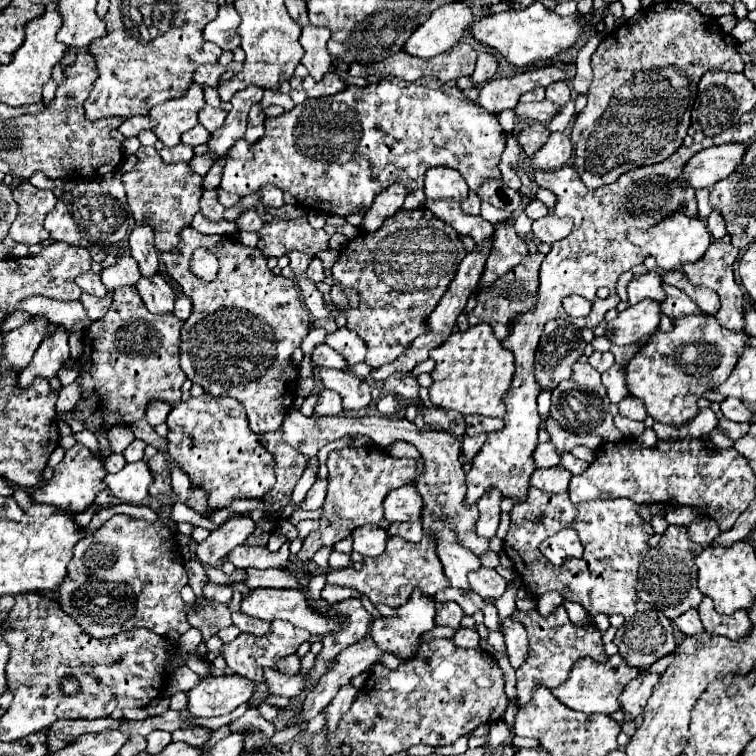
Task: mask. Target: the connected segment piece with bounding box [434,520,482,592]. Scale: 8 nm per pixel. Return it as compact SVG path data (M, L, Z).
M446 520L434 522L434 540L440 562L444 566L444 574L450 580L450 586L468 592L470 590L468 574L482 566L480 558L456 542L456 536Z

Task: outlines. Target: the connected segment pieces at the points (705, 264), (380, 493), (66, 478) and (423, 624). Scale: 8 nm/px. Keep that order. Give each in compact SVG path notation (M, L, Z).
M726 234L722 240L716 240L706 256L702 256L702 260L698 260L698 264L684 264L682 270L686 274L686 278L692 282L692 284L698 284L698 286L708 286L708 288L714 288L720 296L720 310L716 314L716 320L718 324L722 324L724 328L732 330L732 332L740 332L744 328L744 294L742 294L742 288L736 284L734 280L734 262L738 258L738 250L732 246L730 242L730 236Z
M370 444L362 448L342 448L328 456L328 492L324 500L324 514L320 518L320 528L304 538L300 560L310 560L322 546L332 546L342 538L350 536L360 524L374 524L384 518L382 502L388 492L410 484L418 476L418 462L410 458L394 458L386 448Z
M76 442L72 448L66 450L64 460L54 468L54 476L52 480L42 486L40 494L38 488L32 492L32 498L36 502L50 502L52 506L60 508L66 514L76 514L76 512L84 512L88 506L92 506L94 498L98 496L100 490L106 488L106 484L102 482L102 478L106 476L106 468L102 458L98 458L96 454L92 454L86 446L82 446L80 442Z
M414 590L410 600L398 608L396 618L378 618L372 622L370 636L382 652L392 652L400 660L410 660L418 652L424 632L434 628L434 600Z

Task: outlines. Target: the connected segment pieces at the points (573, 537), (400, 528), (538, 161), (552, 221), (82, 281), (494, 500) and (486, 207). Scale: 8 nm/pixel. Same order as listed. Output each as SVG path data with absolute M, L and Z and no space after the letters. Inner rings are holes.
M562 528L556 536L544 540L540 544L540 552L548 558L548 562L558 566L568 558L580 558L584 548L582 548L582 542L578 540L578 534L574 532L574 528Z
M392 522L392 524L386 526L386 532L390 536L400 536L408 542L420 542L422 540L420 522Z
M556 132L548 138L548 142L530 158L534 170L558 170L570 162L574 156L574 144L568 134Z
M548 214L546 218L538 218L532 222L532 232L538 242L552 244L558 240L564 240L572 232L572 220Z
M86 272L86 274L78 276L76 284L82 288L82 292L98 296L98 298L104 298L108 294L108 290L104 288L104 284L100 282L100 274L94 274L94 272Z
M490 488L490 492L486 492L482 500L478 500L478 508L480 508L480 518L476 522L478 536L492 538L496 534L498 522L500 522L500 500L502 500L502 494L496 488Z
M487 202L481 203L480 215L492 224L505 222L508 218L512 218L511 213L508 214L506 211L498 209Z

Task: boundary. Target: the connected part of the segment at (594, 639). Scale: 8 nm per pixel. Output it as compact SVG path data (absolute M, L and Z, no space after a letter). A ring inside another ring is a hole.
M558 606L550 616L542 616L542 614L538 614L538 610L526 610L526 612L516 610L512 614L512 618L526 626L526 632L530 638L528 658L516 670L518 704L526 704L532 698L534 684L544 684L546 688L554 688L554 686L566 682L566 676L570 674L572 664L580 658L588 656L598 662L608 660L608 654L604 652L604 646L602 646L602 632L594 624L584 624L584 626L572 624L564 606Z

